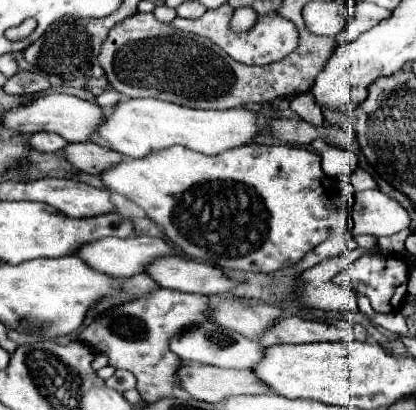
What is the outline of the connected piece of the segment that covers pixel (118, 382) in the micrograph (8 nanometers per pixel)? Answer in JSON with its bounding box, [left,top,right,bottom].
[105,371,135,393]

